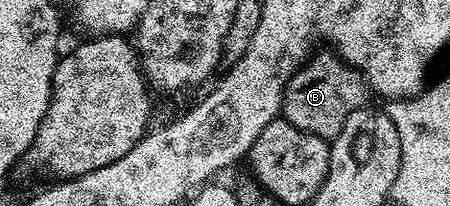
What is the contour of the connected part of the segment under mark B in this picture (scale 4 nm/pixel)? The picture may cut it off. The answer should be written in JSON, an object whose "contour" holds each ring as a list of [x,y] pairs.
{"contour":[[[312,53],[307,61],[287,80],[283,90],[282,117],[289,124],[309,132],[324,140],[334,140],[345,128],[345,120],[353,116],[353,112],[364,109],[368,105],[369,87],[367,79],[349,63],[343,61],[338,54]]]}

